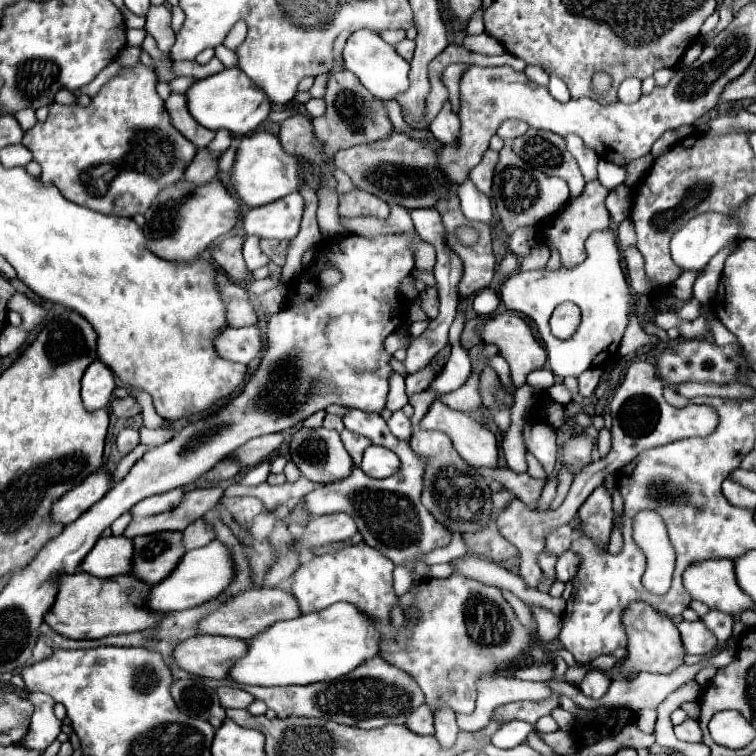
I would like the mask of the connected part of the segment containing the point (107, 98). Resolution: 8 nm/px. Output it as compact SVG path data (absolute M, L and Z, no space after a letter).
M140 63L124 67L92 97L90 105L86 107L78 103L52 103L48 119L28 129L22 141L22 145L32 151L34 161L42 165L40 179L54 183L68 201L92 211L114 217L134 217L136 213L144 215L154 203L154 197L158 197L166 185L174 185L174 181L182 179L186 167L198 153L198 147L186 141L186 137L182 137L182 133L170 125L170 115L166 113L164 101L156 93L156 83L158 77L154 67Z

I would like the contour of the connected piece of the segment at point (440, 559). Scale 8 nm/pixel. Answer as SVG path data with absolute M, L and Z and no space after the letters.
M456 533L450 541L448 547L442 547L442 549L436 549L432 553L428 553L422 561L426 561L428 565L434 565L434 563L448 563L448 561L454 561L458 557L464 557L468 553L468 547L466 543L462 541L462 535Z

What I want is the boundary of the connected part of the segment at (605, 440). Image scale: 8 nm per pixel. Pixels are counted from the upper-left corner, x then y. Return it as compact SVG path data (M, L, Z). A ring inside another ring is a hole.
M602 429L602 431L600 431L596 445L598 445L598 451L600 451L602 457L610 451L610 447L612 447L612 437L610 437L610 431L608 431L608 429Z

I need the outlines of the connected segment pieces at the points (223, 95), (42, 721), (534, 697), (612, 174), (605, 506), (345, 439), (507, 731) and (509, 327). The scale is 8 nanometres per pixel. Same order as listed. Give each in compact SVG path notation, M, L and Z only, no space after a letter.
M236 67L224 69L212 77L196 81L188 89L186 97L188 97L190 115L194 115L194 119L202 127L212 129L212 131L226 129L234 135L252 133L262 121L268 119L268 115L272 111L272 103L266 97L266 93L262 93L262 89L256 89L256 85L250 81L250 77L246 77L246 73L242 73Z
M30 693L28 699L34 701L36 709L30 719L30 729L20 745L26 749L44 751L58 737L62 725L62 721L58 721L54 715L56 701L46 693Z
M484 675L478 681L478 701L470 715L456 715L458 727L462 731L480 731L488 725L492 711L510 701L542 701L550 696L546 682L522 681L504 675Z
M602 159L602 161L598 163L598 179L600 179L600 183L602 183L606 189L614 189L616 185L624 183L624 179L626 179L626 169Z
M604 485L594 489L594 493L580 507L578 517L582 523L582 535L588 535L598 545L606 547L614 525L614 511L612 511L612 497L610 493L606 493Z
M344 429L344 431L340 433L340 437L342 437L342 443L344 443L346 451L350 453L354 465L360 465L362 453L364 453L364 449L370 445L370 439L368 439L368 437L362 437L362 435L356 435L356 433L348 431L348 429Z
M508 721L494 733L492 745L500 747L500 749L512 749L512 747L524 743L532 729L534 729L534 725L530 725L526 721Z
M502 313L502 315L492 315L490 321L480 329L480 337L484 343L494 343L500 349L500 355L510 363L512 379L514 385L522 387L526 383L526 375L534 369L542 369L546 363L546 351L544 347L534 339L530 325L516 313Z

